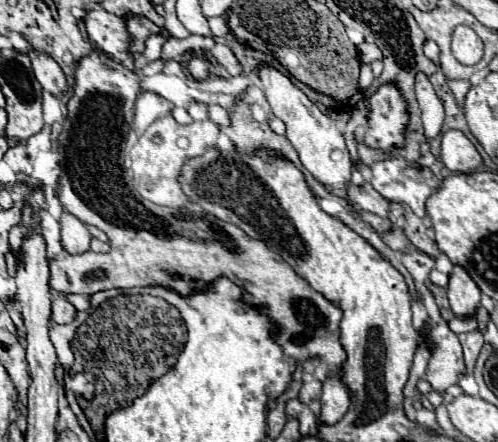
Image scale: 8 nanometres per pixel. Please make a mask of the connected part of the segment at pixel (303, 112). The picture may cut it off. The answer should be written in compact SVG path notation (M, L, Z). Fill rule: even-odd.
M260 62L258 64L258 78L262 84L264 96L272 106L272 112L286 124L286 136L294 144L302 164L330 192L334 192L336 196L346 196L346 184L350 182L352 160L350 160L348 148L344 144L344 136L342 136L340 126L334 124L328 116L324 116L324 112L302 90L298 90L288 76L284 76L274 66Z

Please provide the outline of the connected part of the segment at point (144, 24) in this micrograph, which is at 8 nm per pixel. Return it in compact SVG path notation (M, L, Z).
M128 12L128 16L122 16L124 24L128 24L128 32L132 32L132 54L140 56L144 52L146 38L154 32L156 24L150 22L146 16L136 16Z

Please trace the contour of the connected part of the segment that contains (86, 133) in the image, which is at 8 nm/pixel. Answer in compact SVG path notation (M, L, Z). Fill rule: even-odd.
M92 50L74 72L74 94L68 100L68 116L62 124L60 134L60 150L62 150L62 168L70 170L62 176L62 206L66 212L78 216L84 224L94 224L102 232L106 232L110 240L108 254L84 252L84 254L68 254L64 258L50 260L50 286L62 294L74 292L82 296L90 296L98 290L108 288L132 288L132 286L168 286L182 296L188 296L218 276L228 276L246 292L248 304L266 304L268 316L276 320L284 330L276 336L276 342L284 348L290 358L318 358L328 364L326 386L322 388L320 398L320 420L326 424L338 422L350 408L350 392L348 386L340 380L336 372L342 372L342 364L346 360L344 346L340 344L340 306L332 304L320 292L316 292L302 276L292 272L292 266L278 254L272 252L264 242L252 240L244 230L236 224L218 220L210 214L182 212L166 206L152 204L144 200L132 186L130 180L122 176L120 166L120 144L126 140L126 128L134 126L134 104L140 94L140 74L136 70L126 68L120 60L112 60L106 52Z

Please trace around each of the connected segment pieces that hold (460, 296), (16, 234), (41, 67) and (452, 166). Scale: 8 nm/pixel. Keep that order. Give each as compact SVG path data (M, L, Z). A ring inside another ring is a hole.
M460 264L454 266L450 274L450 284L448 284L448 300L450 308L456 316L472 316L480 304L480 288L476 282L460 268Z
M14 226L14 228L12 228L12 232L10 232L10 247L14 256L18 256L18 252L20 252L23 241L24 233L22 232L21 227Z
M44 52L36 54L32 58L32 68L34 68L34 74L36 74L38 82L42 84L42 88L48 90L50 94L58 96L66 90L64 72L60 72L60 66L56 64L56 60L52 60L52 56L44 56Z
M448 130L442 134L440 160L448 170L464 174L476 170L482 164L480 152L460 130Z

